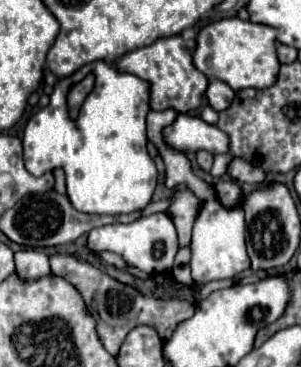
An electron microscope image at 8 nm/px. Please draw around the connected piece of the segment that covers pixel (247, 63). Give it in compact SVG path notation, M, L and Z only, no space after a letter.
M226 17L204 25L196 35L196 49L192 51L194 67L208 79L220 79L234 91L256 87L264 89L276 81L280 63L276 57L276 31L268 25Z

